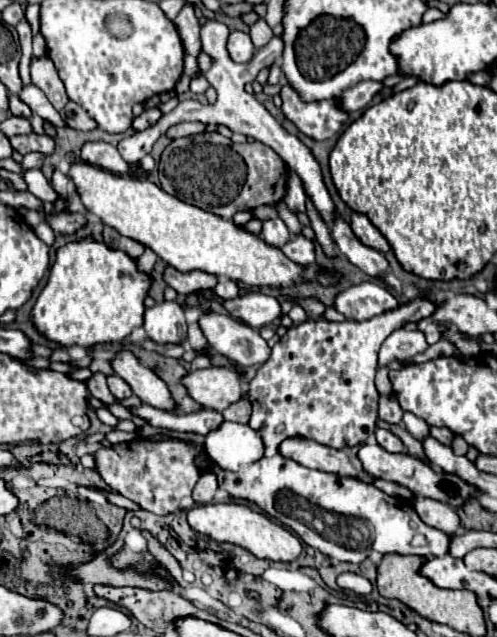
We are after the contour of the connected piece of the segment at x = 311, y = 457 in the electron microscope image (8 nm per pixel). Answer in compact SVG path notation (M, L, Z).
M290 438L288 442L280 444L280 454L284 458L290 458L306 468L316 468L322 472L332 472L346 478L356 478L360 482L372 484L374 478L368 476L364 470L356 470L344 450L332 450L326 446L320 446L312 440L302 438Z

